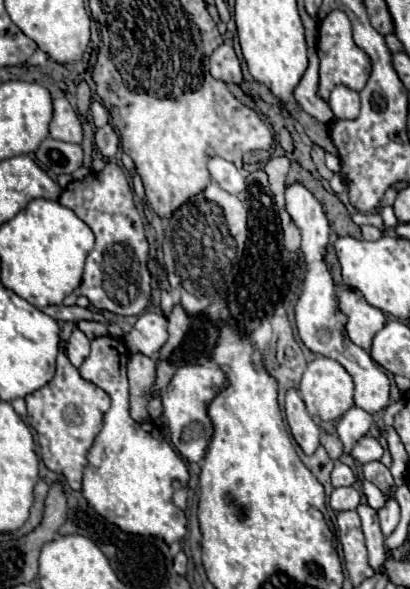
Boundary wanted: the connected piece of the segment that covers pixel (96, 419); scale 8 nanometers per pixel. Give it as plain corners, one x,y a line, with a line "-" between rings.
63,350
57,356
57,372
49,384
31,392
27,398
27,414
29,422
39,436
41,458
45,466
57,474
61,474
73,490
81,490
83,470
89,464
87,454
95,436
101,430
103,416
109,410
109,394
81,378
79,370
69,362

